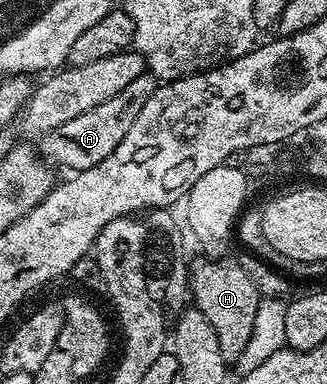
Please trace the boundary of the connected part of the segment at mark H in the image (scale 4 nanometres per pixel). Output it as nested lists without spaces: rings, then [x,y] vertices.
[[[199,258],[199,261],[196,264],[194,261],[189,268],[189,296],[194,307],[199,308],[201,314],[205,314],[209,326],[213,326],[223,357],[229,362],[238,361],[245,348],[249,346],[254,318],[261,301],[259,288],[253,282],[253,278],[249,278],[238,259]]]

